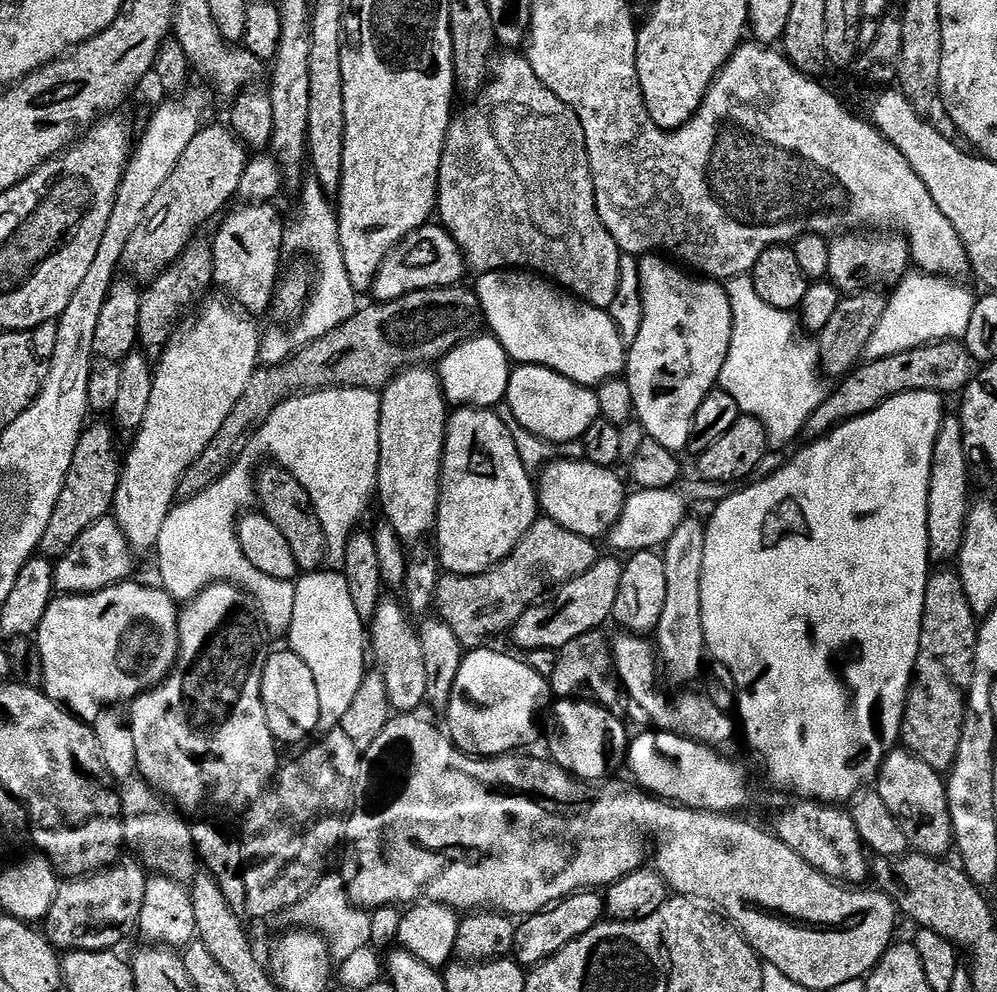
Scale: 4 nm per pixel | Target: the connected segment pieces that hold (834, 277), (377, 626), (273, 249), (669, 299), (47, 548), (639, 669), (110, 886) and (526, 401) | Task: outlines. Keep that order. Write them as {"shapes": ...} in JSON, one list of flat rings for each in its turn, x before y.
{"shapes":[[[853,230,840,234,830,243,830,266,827,279,841,294,863,292,873,286,895,286,904,279,910,268,908,241,900,234,885,234,868,230,861,234]],[[381,599,370,622,370,652,376,655,378,670,386,678,388,703,397,713,412,714,426,701,426,662,419,631,408,621,409,613,399,599]],[[248,202,243,206,245,208,237,212,229,211,219,221,220,229,212,240,214,280,217,285,223,284,229,297,236,296,232,298,245,312,257,314,267,308,269,311,274,304,276,285,282,276,280,260,284,256,283,230,286,220,280,217,279,210,275,208,277,205,272,202]],[[645,254,639,257,638,263,640,297,644,307,642,326,638,330,638,338,634,338,634,342,626,352,626,379,632,392,633,411,649,439,658,442,671,452,680,454,688,447,694,414,709,393,717,387,720,371,730,350,732,337,730,298,723,283,711,278,701,278,677,266,663,255]],[[89,423,78,438,74,462,70,462,62,494,58,494,58,506,54,506,54,514,50,514,50,526,46,526,46,534,42,534,39,551,49,558,64,556,66,550,74,546,74,542,93,522,105,519,113,511,120,481,122,452,116,449,113,425,109,424]],[[624,630,619,634,621,636,613,635,610,640,612,657,616,663,616,674,620,678,623,695,628,695,627,719,633,725,644,724,640,726,651,726,661,732,674,732,685,740,717,750,723,749,723,744,730,743,738,736,737,721,729,713,718,710,718,706,714,706,714,702,710,702,710,698,704,695,703,691,680,690,673,700,668,700,667,694,660,689,660,684,656,681,658,652,653,641,632,630]],[[121,858,106,870,65,879,57,887,54,902,42,924,48,940,60,950,106,952,119,949,119,944,137,931,148,877,139,859]],[[541,364,513,367,512,377,508,379,506,407,523,428,530,430,530,434,553,446,568,444,571,440,579,441,600,416,598,398,591,387,576,384,553,368,543,368]]]}

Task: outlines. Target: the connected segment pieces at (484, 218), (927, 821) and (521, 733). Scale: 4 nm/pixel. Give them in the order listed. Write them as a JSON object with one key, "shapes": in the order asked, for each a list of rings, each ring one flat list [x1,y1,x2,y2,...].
{"shapes":[[[512,50,501,58,500,61,495,61,494,71,491,73,490,79,479,89,477,98,473,104,468,104,464,109,457,111,452,118,452,125,446,134,446,144,444,146,444,153,442,154,442,166,440,167,440,195,436,198,436,207,438,209,439,223,443,224,448,229,448,233,456,239,458,246,464,251,464,258,469,269,473,268,473,273,479,274,482,272,494,272,502,268,515,268,517,270,531,270,557,284,561,288,569,291,574,296,580,297,581,300,587,300,588,303,593,304,596,308,605,310,611,309,614,302,614,294,618,294,618,274,620,273,620,257,622,255,620,247,614,242,614,238,610,238,610,230,606,230,606,226,602,222,602,218,598,214,598,206,596,205,596,191,594,190,594,178,590,170,590,158,586,150,586,134,582,130,582,122,576,116,576,111,571,108,566,102,562,102,548,89,544,83,538,78,538,74,534,74,534,70,530,66,527,55,521,54,519,51]],[[889,751,881,762,880,771,874,777,876,793,882,802,886,802,890,814,900,821,902,834,906,834,909,845,915,851,937,858,947,857,947,852,953,851,954,841,945,777,926,766,926,762,922,762,922,758,912,752,899,751]],[[492,646,473,648,465,655,450,694,446,709,448,728,456,747,469,756,506,756,515,753,523,744,528,744,536,736,536,719,544,708,544,699,550,696,550,684,539,676,523,659,515,660,504,652,495,652]]]}

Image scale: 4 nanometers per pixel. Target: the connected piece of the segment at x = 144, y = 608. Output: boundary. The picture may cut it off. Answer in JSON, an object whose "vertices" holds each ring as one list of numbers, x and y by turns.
{"vertices":[[129,578,118,584,111,584,109,588,103,588,97,592,85,592,83,594,60,594,57,595,46,610,42,622,38,626,38,630,34,633,34,639,41,651,42,669,44,675,44,683,42,691,47,694,51,700,55,700,57,704,64,705,73,716,77,716,85,722,95,722,98,714,102,714,104,709,119,705,120,700,131,702,140,696,149,688,155,688,157,684,161,684,168,673,176,666,176,656,180,653,180,608,178,601,163,586,152,584,135,584,135,579]]}

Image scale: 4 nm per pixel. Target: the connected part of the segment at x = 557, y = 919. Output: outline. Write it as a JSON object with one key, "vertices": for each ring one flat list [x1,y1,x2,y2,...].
{"vertices":[[581,890,556,901,555,904,536,912,533,916,521,919,516,925,516,937,512,952,517,964,531,970,543,964,558,950,562,950,571,940,576,940,586,930,599,924,605,915,604,898,599,891]]}

